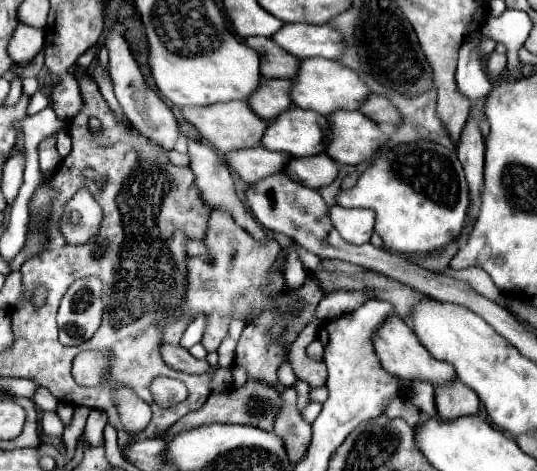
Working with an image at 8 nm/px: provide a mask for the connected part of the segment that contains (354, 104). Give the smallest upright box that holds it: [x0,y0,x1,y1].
[289,58,369,114]

